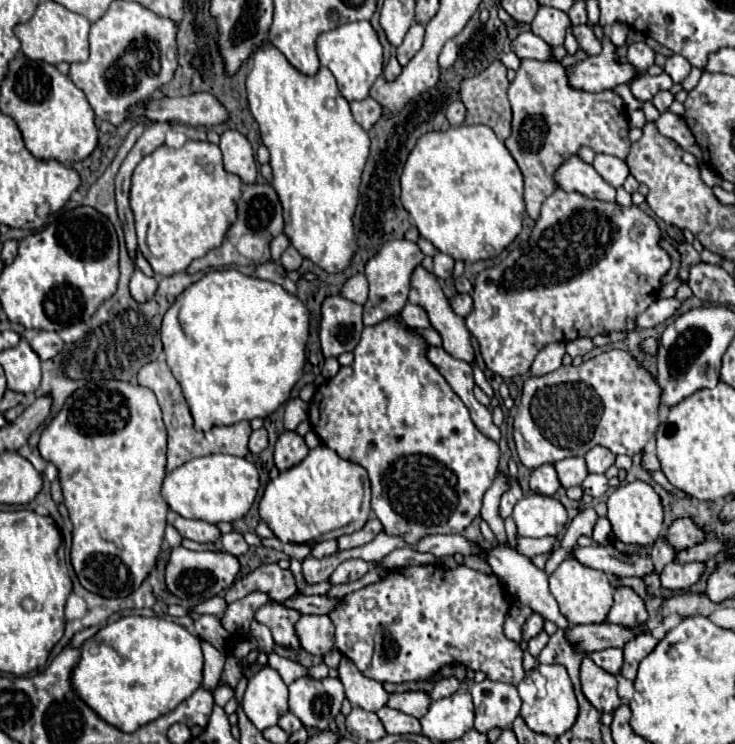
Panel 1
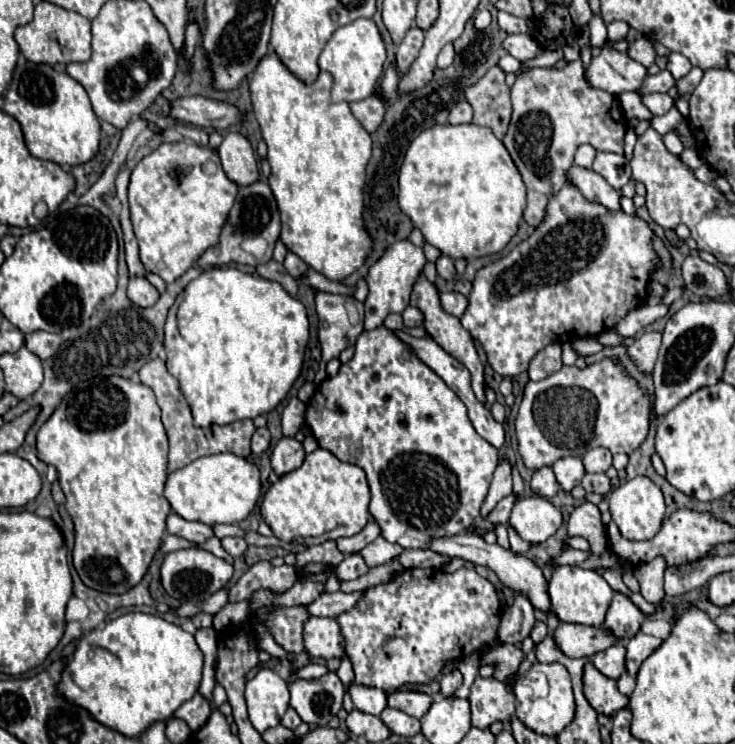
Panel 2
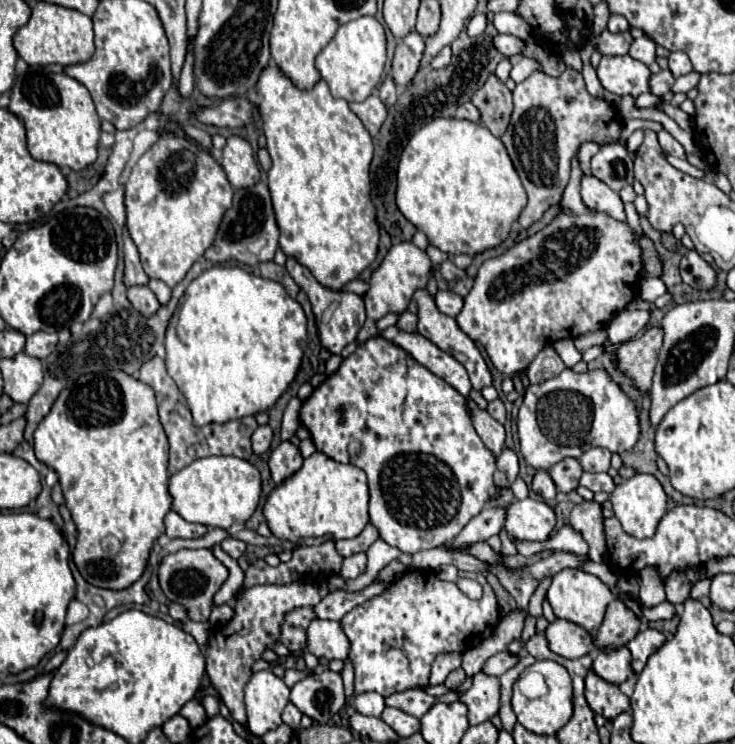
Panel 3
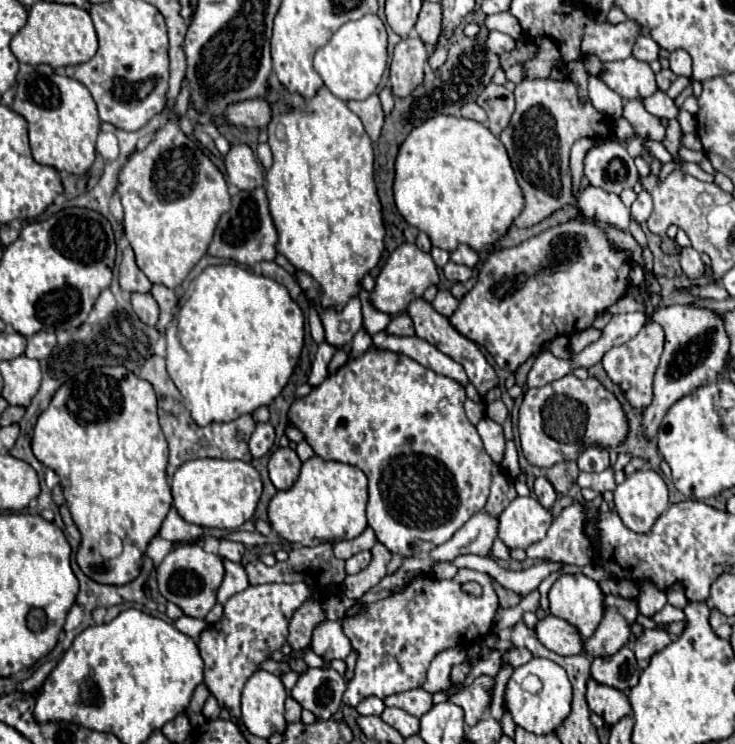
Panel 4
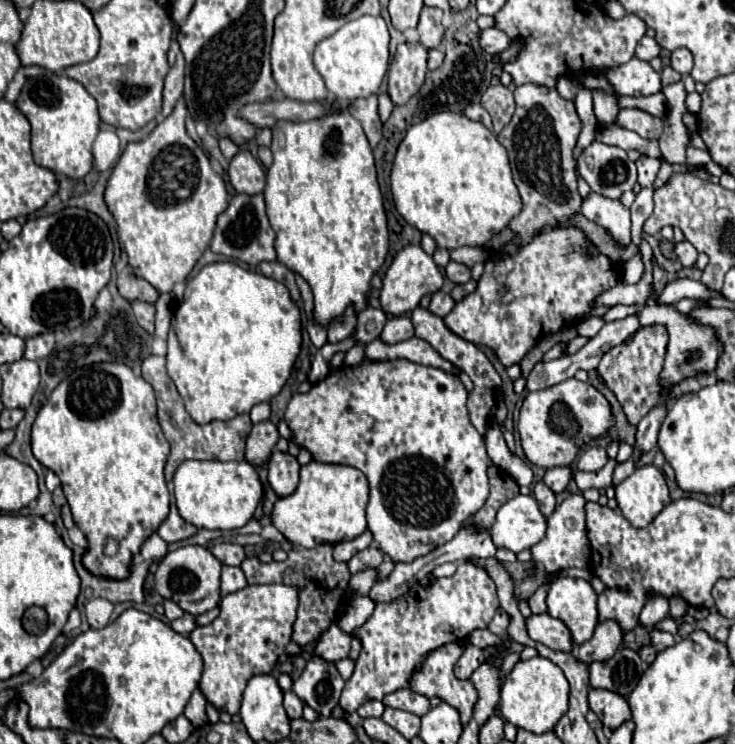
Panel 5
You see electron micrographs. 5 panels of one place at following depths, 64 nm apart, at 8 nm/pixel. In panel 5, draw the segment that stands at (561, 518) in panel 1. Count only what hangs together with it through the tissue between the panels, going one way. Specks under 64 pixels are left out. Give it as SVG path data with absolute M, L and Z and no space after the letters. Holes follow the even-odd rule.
M518 494L500 506L490 536L496 548L506 548L518 554L540 542L544 528L546 518L538 510L534 496Z

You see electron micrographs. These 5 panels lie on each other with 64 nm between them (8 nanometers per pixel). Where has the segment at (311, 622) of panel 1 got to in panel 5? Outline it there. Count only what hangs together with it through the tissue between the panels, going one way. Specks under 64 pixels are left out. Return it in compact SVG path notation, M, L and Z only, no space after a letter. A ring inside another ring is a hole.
M336 624L324 636L320 636L316 644L316 654L324 656L328 662L338 662L342 658L348 658L350 654L350 634L342 632Z

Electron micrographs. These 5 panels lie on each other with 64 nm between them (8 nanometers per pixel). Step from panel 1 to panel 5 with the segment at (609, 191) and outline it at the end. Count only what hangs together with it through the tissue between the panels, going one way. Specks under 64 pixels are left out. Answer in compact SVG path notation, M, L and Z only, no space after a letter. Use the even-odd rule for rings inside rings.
M594 192L588 196L588 200L582 202L582 214L602 226L616 246L628 248L632 244L630 240L630 210L620 204L620 200L608 200L604 196L596 196Z

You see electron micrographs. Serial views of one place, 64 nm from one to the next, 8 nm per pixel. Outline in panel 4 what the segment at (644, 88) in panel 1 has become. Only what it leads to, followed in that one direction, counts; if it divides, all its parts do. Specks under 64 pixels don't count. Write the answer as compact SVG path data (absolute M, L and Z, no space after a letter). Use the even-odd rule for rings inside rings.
M668 68L668 70L662 70L660 74L656 74L656 82L658 82L658 88L660 90L668 90L668 86L676 80L678 76Z

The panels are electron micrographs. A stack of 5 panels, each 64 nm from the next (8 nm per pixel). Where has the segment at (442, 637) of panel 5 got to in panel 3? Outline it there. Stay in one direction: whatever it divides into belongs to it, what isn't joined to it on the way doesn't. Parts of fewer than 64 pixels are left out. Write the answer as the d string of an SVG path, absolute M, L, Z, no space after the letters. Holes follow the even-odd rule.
M408 570L392 582L388 592L356 606L340 624L350 640L350 660L356 680L354 694L378 692L384 698L410 688L428 684L432 660L442 652L466 652L492 634L500 612L494 590L482 572L460 572L462 578L474 578L482 584L484 596L470 600L454 582L440 580L432 570Z

